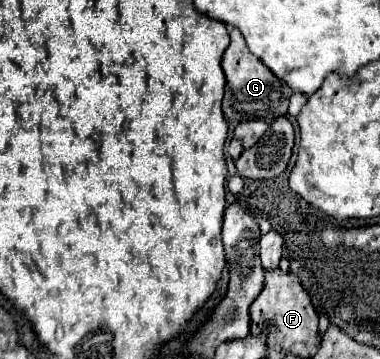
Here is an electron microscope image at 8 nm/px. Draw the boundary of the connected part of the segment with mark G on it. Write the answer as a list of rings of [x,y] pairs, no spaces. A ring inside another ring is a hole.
[[[237,27],[229,29],[231,43],[223,55],[223,71],[225,71],[225,95],[223,95],[223,113],[227,119],[233,121],[249,121],[249,119],[265,119],[273,121],[279,115],[287,113],[289,99],[293,91],[277,77],[247,49],[245,39]]]

